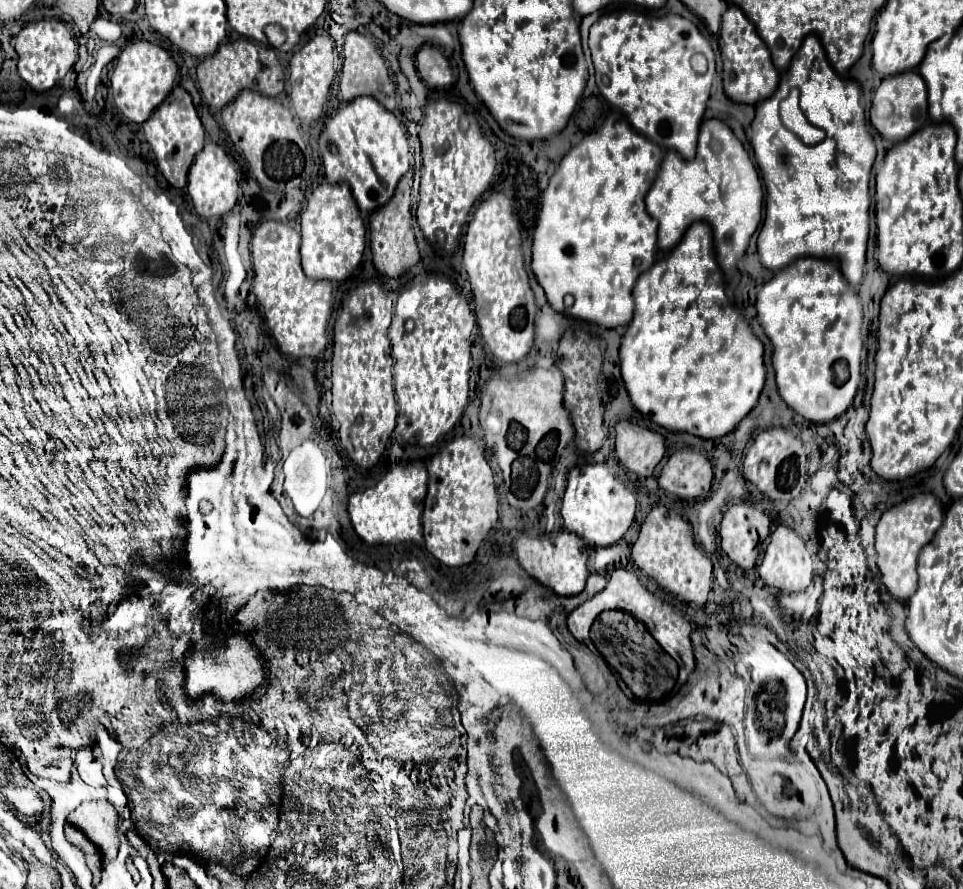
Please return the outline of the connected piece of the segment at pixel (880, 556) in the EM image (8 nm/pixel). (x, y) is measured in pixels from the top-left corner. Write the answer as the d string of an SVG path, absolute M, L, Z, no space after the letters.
M921 493L905 503L899 503L885 511L877 523L877 537L875 537L875 549L877 549L877 567L881 573L881 581L887 587L887 591L901 603L909 601L913 591L917 589L917 557L923 545L931 541L935 531L939 529L943 521L943 505L937 501L931 493Z

